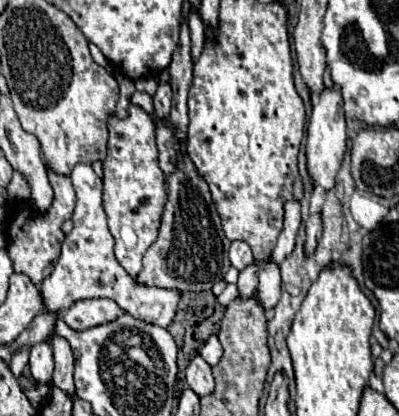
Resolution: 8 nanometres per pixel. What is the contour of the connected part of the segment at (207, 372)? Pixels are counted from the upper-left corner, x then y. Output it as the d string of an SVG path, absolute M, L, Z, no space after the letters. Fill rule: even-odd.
M199 353L189 361L189 365L187 365L187 369L185 369L185 375L187 375L189 387L191 387L199 397L209 395L209 393L213 391L213 387L215 387L213 375L211 375L211 367L209 367L209 363L207 363Z

